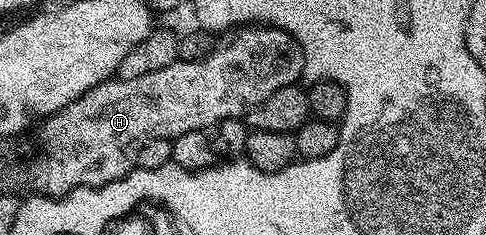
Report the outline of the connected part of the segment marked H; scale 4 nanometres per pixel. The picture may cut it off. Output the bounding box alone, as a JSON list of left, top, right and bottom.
[19,25,304,197]

